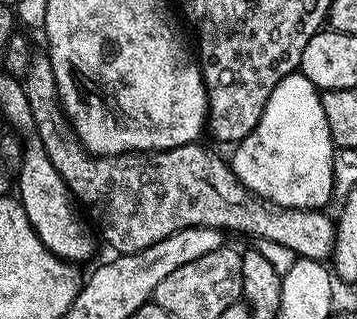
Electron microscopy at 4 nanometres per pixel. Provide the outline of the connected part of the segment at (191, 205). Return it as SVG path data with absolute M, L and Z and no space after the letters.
M35 49L31 53L30 67L26 77L21 79L21 84L28 96L28 108L32 108L34 127L44 144L44 152L48 152L48 160L52 160L56 172L60 172L75 199L84 207L101 241L103 238L114 252L135 254L144 248L152 248L152 244L160 244L160 240L172 236L172 232L180 232L193 226L211 226L223 232L235 230L238 234L248 234L251 239L263 237L273 243L284 244L299 258L326 260L333 255L335 223L331 215L329 218L322 210L297 210L262 201L234 175L234 170L225 157L222 159L220 155L205 150L202 144L137 154L91 154L84 149L76 132L70 127L66 113L62 111L56 76L52 72L50 56L45 49Z

